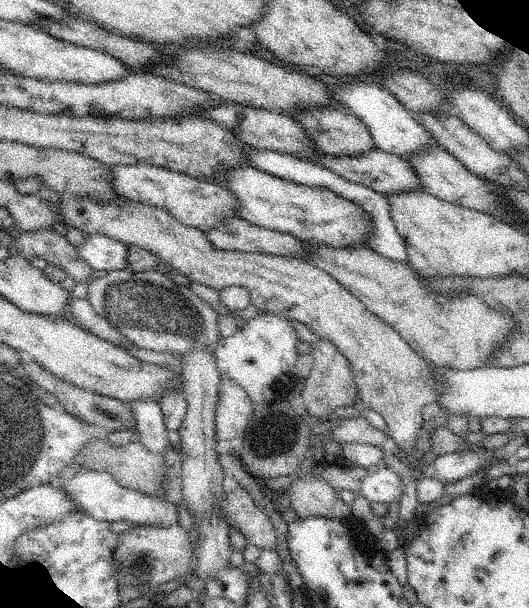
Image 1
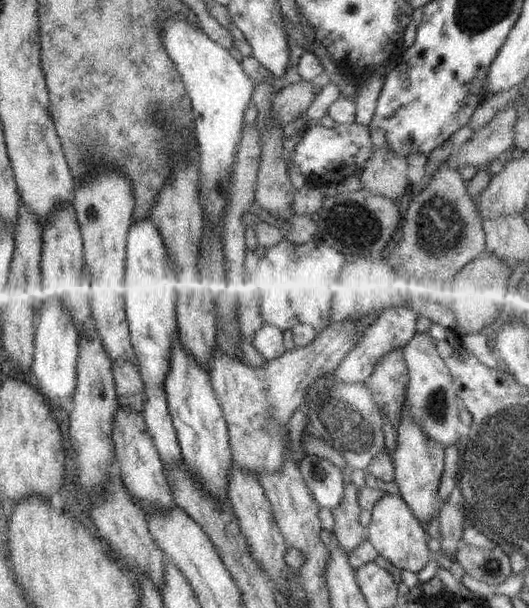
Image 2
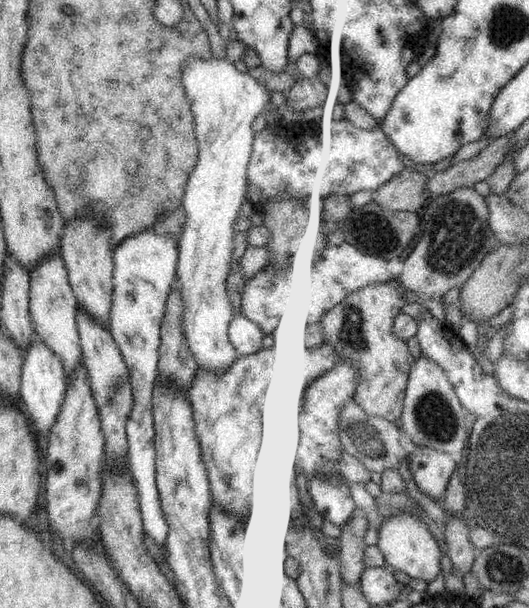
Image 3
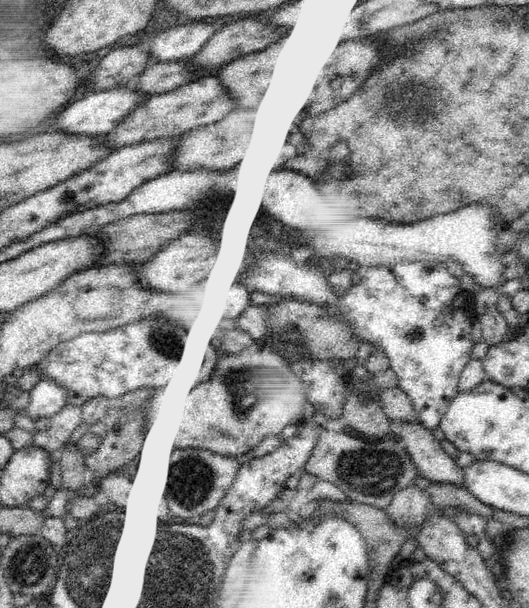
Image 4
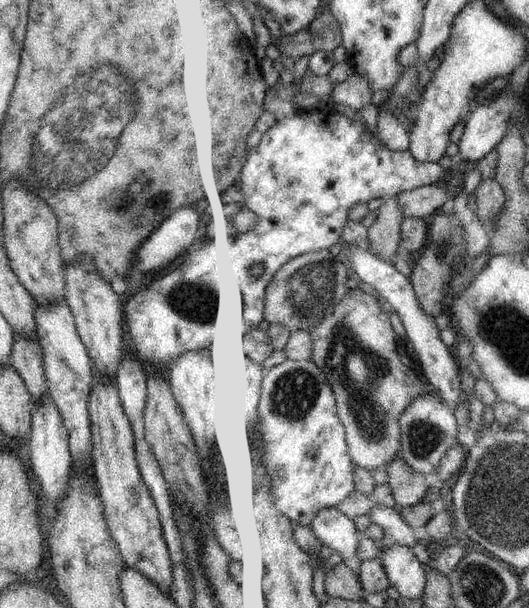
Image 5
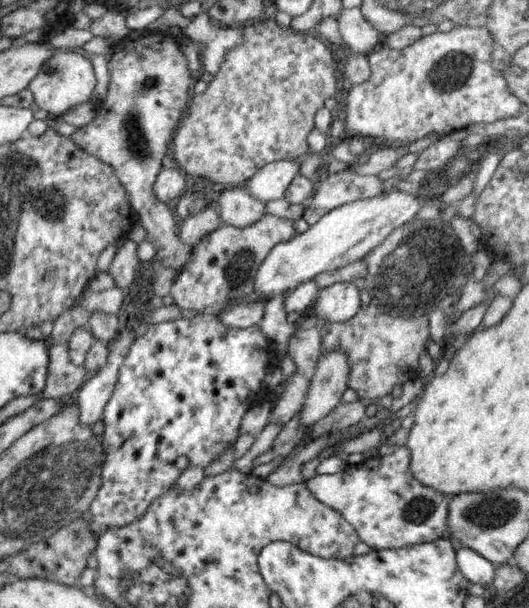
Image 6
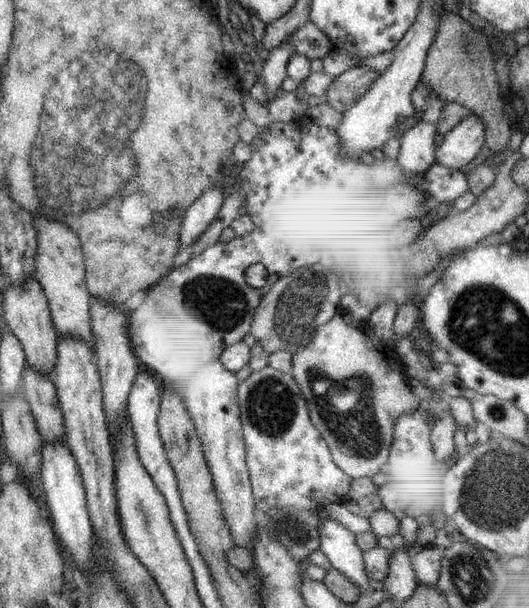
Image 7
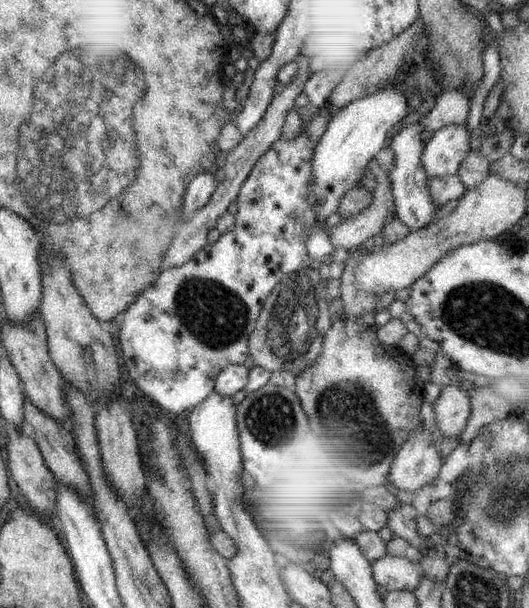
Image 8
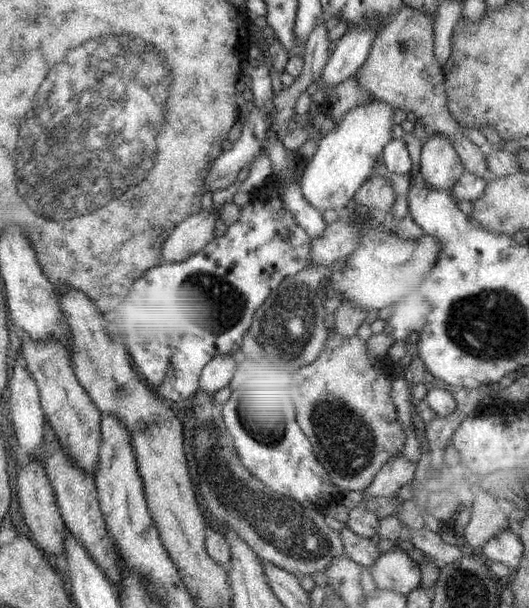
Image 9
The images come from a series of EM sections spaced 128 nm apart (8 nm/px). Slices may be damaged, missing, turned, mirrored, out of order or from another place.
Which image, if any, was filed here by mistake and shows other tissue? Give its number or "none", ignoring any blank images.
6

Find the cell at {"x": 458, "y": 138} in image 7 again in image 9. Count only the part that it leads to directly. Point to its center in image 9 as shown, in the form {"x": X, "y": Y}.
{"x": 441, "y": 166}

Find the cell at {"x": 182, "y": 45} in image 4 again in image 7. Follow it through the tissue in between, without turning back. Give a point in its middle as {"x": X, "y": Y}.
{"x": 12, "y": 362}

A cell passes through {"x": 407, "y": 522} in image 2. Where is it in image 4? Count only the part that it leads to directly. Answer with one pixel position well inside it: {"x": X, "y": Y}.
{"x": 25, "y": 475}

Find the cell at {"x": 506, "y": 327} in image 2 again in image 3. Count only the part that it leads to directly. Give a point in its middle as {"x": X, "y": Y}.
{"x": 517, "y": 380}

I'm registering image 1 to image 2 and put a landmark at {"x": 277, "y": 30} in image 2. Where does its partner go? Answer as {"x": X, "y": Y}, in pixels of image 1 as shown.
{"x": 478, "y": 476}

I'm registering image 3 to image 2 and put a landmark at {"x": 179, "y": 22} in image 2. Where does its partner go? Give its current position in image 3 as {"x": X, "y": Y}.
{"x": 185, "y": 33}

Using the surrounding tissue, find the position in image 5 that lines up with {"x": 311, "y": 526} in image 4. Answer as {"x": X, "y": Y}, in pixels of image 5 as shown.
{"x": 494, "y": 321}

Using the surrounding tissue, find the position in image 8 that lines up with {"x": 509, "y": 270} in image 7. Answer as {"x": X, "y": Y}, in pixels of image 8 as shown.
{"x": 503, "y": 270}

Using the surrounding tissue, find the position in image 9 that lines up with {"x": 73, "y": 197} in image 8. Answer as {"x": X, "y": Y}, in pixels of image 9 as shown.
{"x": 74, "y": 194}

